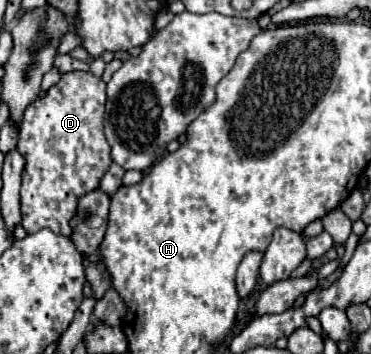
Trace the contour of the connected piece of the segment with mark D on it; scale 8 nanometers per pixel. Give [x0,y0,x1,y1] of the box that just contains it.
[17,72,111,236]

